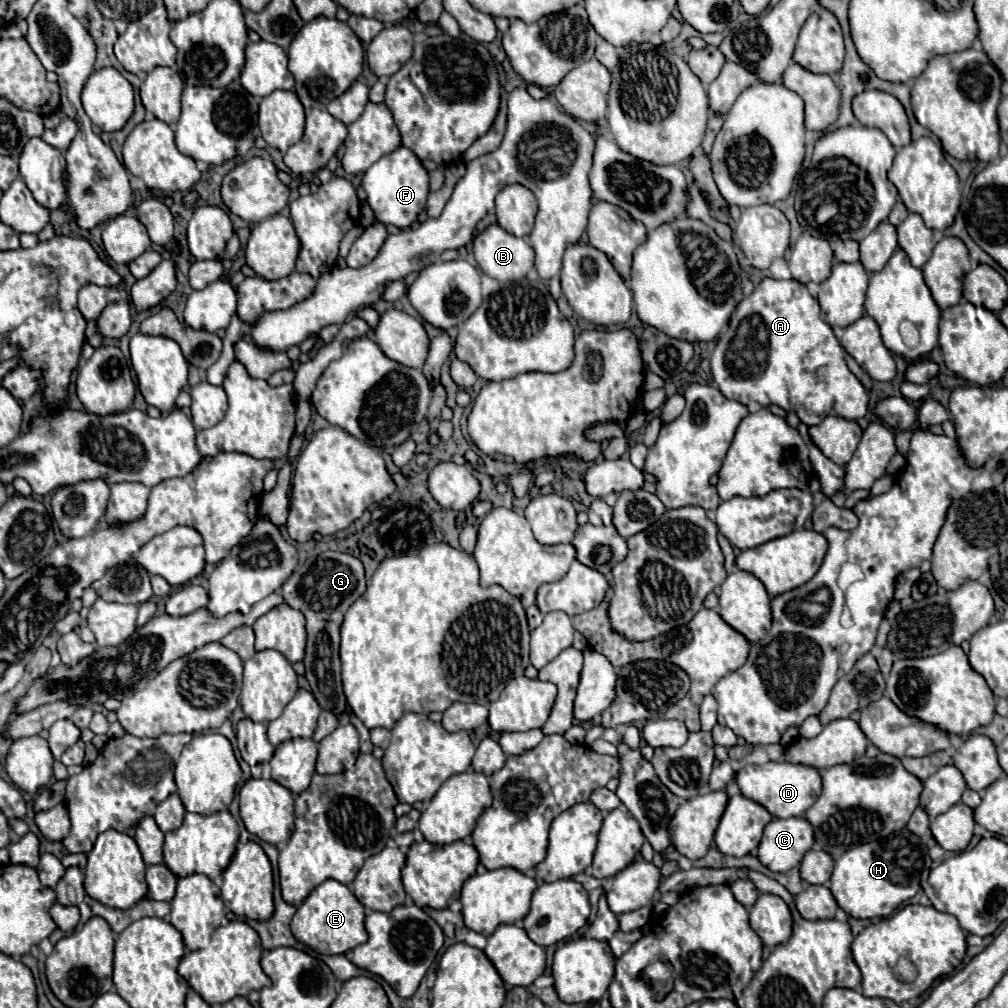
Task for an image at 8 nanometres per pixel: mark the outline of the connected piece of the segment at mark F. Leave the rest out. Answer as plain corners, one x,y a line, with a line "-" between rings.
398,147
394,153
380,157
370,169
366,169
362,177
362,187
376,219
384,225
394,225
398,229
406,229
416,221
418,213
426,207
426,197
430,191
428,171
420,165
418,157
406,147

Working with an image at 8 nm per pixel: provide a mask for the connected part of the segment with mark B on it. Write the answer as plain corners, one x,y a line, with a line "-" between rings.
496,223
476,233
472,245
478,267
492,279
524,279
534,267
534,249
528,241
506,233

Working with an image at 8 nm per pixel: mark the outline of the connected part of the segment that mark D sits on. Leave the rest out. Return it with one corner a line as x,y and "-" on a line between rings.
768,761
764,765
748,763
738,769
736,783
744,797
756,801
758,805
764,805
768,809
768,813
772,813
774,817
780,817
780,819
802,817
822,793
820,773
814,767
792,765
786,761

